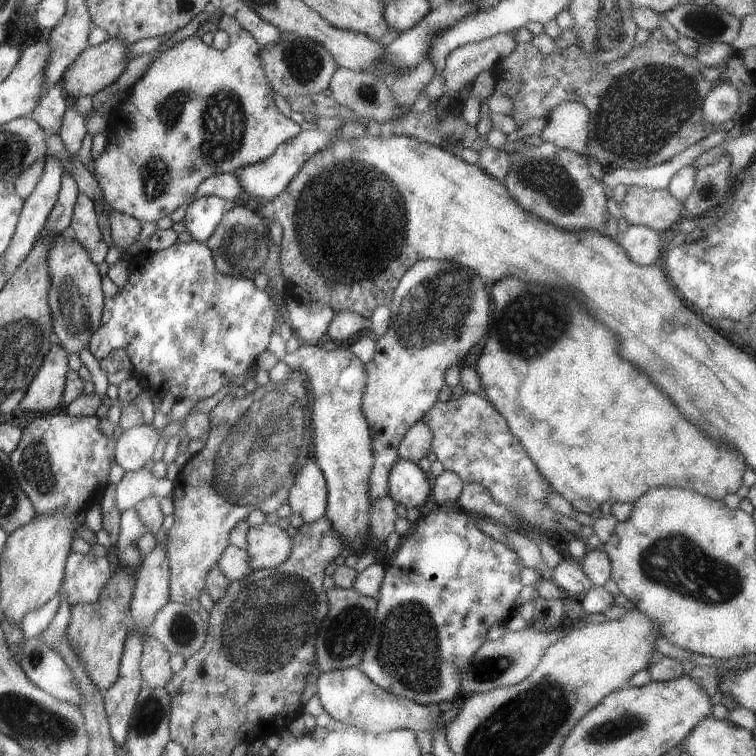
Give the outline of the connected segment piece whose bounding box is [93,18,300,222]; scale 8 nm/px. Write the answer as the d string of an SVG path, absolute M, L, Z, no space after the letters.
M233 18L228 20L229 46L224 51L214 49L212 45L206 45L202 39L195 35L190 35L186 39L177 42L171 48L162 51L153 60L149 69L136 82L134 88L129 88L126 96L120 98L118 104L112 108L109 117L108 142L102 154L94 160L93 175L96 177L104 198L108 204L119 213L134 217L141 222L158 222L160 218L169 216L176 208L188 206L196 198L196 188L206 179L220 173L235 173L241 167L255 165L274 155L276 150L287 140L294 139L300 134L300 126L292 122L290 118L282 116L278 108L274 106L274 89L268 86L263 61L258 58L259 41L255 39L247 30L244 30Z

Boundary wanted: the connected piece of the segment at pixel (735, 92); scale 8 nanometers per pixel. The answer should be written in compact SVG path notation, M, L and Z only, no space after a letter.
M718 79L702 101L702 118L712 126L733 119L740 108L739 88L726 79Z

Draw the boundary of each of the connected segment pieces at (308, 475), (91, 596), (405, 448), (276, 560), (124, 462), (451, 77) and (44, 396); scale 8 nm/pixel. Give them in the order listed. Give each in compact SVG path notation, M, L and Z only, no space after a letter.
M315 460L300 468L300 478L291 490L288 504L306 524L322 519L327 512L327 481Z
M92 552L70 553L64 563L61 592L70 608L74 605L95 603L112 580L115 570L110 568L107 556L95 556Z
M423 420L412 425L398 446L399 458L418 464L431 452L432 439L432 431Z
M267 522L250 527L247 534L246 550L250 557L249 563L254 571L275 569L291 554L293 540L278 525Z
M142 424L123 430L121 436L116 438L116 462L125 472L137 471L152 459L161 436L151 426Z
M510 32L456 48L447 56L443 72L440 73L445 78L446 94L455 95L464 84L474 82L480 72L491 70L516 47L517 44Z
M55 341L51 344L43 363L40 365L27 395L20 403L20 410L34 412L35 415L54 413L63 406L63 392L66 387L68 360L66 349Z

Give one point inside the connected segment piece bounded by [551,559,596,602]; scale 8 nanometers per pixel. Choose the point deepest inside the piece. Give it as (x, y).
(575, 583)

